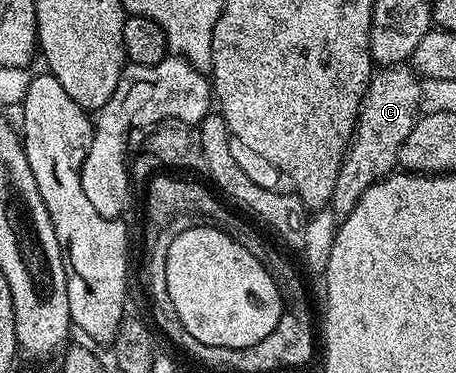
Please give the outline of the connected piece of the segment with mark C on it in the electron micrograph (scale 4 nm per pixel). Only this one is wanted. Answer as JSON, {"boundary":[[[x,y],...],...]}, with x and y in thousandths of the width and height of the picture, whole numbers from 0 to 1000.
{"boundary":[[[842,180],[818,204],[789,279],[789,306],[781,322],[781,349],[772,354],[772,378],[763,386],[763,413],[741,458],[741,491],[732,491],[724,555],[739,584],[761,582],[768,566],[776,566],[794,523],[803,523],[809,501],[871,450],[882,383],[890,383],[890,362],[899,362],[912,338],[923,300],[921,225],[923,209],[895,180]]]}

